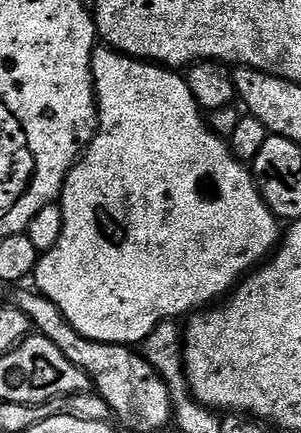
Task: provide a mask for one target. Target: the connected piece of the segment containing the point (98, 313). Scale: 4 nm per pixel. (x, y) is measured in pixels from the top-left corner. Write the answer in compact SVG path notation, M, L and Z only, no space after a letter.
M97 46L93 49L93 88L97 91L97 127L100 131L65 179L65 187L61 189L59 197L63 210L63 234L59 234L59 242L55 242L55 246L51 246L51 250L38 259L35 288L42 296L55 302L55 306L59 306L63 318L67 318L67 322L71 322L71 326L75 326L83 338L108 344L141 346L160 323L179 316L185 318L198 310L216 305L222 298L228 297L250 272L264 265L278 247L279 221L263 202L257 183L253 181L252 171L246 165L244 168L225 145L228 143L214 129L213 133L205 125L203 109L195 102L189 81L180 71L148 60L136 60L108 46Z

